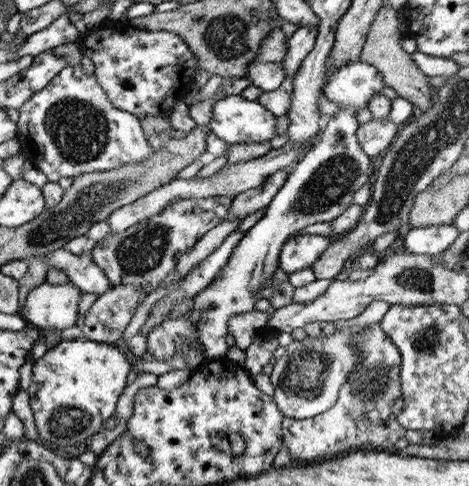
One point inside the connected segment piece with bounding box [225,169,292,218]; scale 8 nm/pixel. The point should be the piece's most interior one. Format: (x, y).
(250, 200)

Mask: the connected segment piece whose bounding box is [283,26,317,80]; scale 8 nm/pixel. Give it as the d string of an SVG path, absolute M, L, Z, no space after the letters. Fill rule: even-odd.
M303 26L297 28L291 38L286 40L287 51L283 57L283 68L285 75L283 78L294 78L297 70L300 67L303 58L311 52L315 44L317 30L315 26Z

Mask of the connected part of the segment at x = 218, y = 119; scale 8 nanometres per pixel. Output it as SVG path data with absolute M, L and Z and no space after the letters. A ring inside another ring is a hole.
M225 96L214 103L207 127L227 145L258 143L274 137L276 118L257 102Z

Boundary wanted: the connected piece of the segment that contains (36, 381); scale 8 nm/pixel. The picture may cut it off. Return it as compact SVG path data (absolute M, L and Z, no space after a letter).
M80 337L59 341L48 348L41 358L32 362L31 382L27 389L29 408L37 430L37 442L45 446L76 446L86 438L90 439L102 429L107 418L114 416L115 402L126 385L125 377L133 372L128 354L116 343L101 343Z

